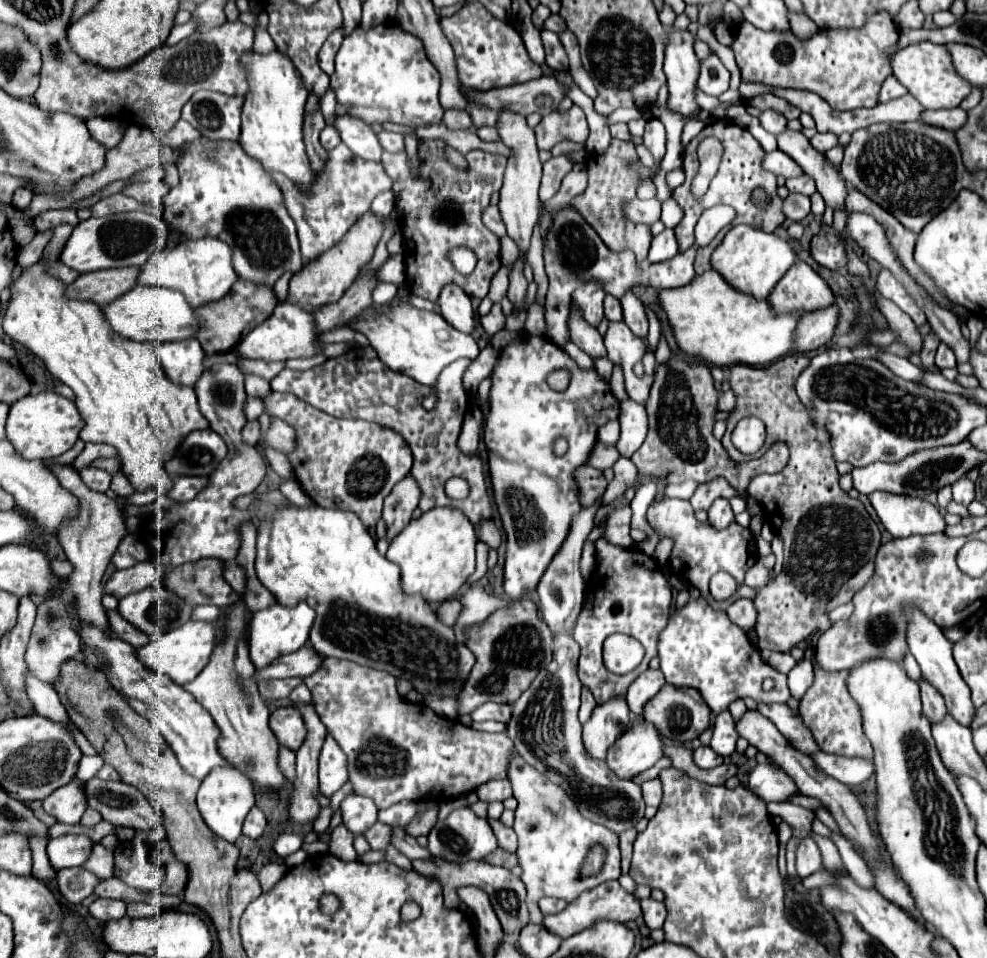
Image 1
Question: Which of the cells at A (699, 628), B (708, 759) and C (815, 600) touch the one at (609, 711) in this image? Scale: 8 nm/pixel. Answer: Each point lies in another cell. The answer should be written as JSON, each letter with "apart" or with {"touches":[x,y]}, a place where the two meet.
{"A":"apart","B":"apart","C":"apart"}

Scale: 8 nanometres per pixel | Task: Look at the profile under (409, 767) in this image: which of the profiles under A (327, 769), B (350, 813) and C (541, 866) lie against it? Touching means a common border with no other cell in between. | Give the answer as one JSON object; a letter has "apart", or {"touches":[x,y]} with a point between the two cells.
{"A":{"touches":[342,751]},"B":{"touches":[368,797]},"C":{"touches":[507,763]}}

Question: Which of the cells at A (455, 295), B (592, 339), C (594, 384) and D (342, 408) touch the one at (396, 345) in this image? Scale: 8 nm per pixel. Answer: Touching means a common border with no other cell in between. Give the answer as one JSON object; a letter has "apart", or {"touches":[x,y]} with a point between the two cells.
{"A":{"touches":[452,325]},"B":"apart","C":"apart","D":{"touches":[416,380]}}

